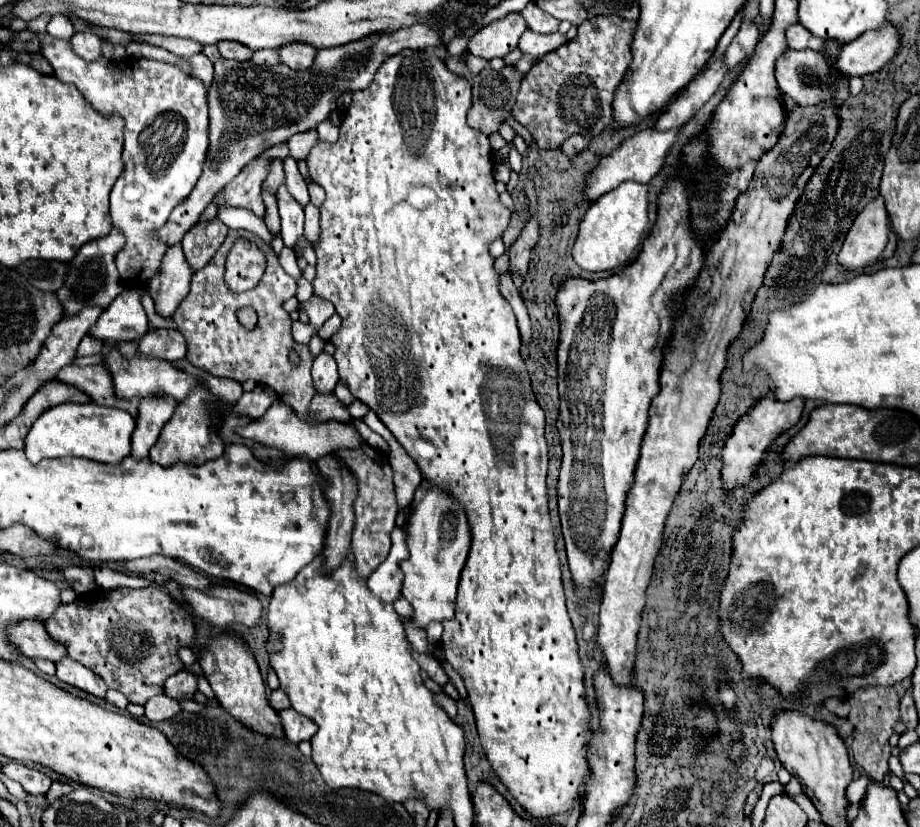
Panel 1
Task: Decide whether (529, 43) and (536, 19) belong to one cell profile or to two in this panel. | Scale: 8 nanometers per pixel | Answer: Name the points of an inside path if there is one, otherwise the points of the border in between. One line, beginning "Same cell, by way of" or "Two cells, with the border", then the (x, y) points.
Two cells, with the border (527, 28), (539, 34), (552, 34), (558, 32)

